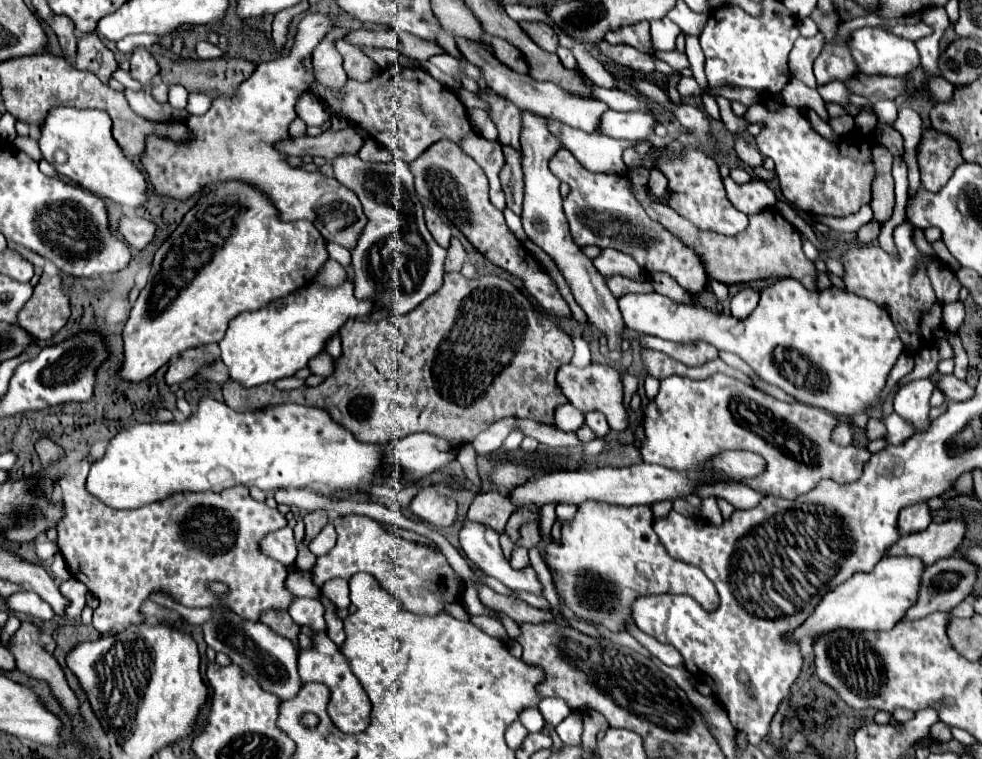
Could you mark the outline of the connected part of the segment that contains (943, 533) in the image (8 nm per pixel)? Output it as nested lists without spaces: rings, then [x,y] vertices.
[[[947,520],[943,524],[929,524],[923,532],[901,536],[889,550],[887,556],[915,556],[923,564],[935,564],[941,558],[953,554],[961,544],[965,524],[961,520]]]

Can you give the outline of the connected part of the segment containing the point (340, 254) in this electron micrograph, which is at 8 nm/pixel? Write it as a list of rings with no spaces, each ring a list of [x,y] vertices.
[[[328,242],[326,249],[330,258],[337,260],[337,262],[341,262],[341,264],[347,268],[347,272],[351,272],[351,268],[349,268],[349,260],[351,260],[351,256],[349,256],[347,248],[343,248],[343,246],[339,246],[339,244],[334,242]]]

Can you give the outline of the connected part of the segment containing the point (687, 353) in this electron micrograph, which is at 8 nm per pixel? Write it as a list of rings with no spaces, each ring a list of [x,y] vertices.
[[[637,334],[639,338],[639,344],[645,346],[645,348],[653,348],[653,350],[659,350],[659,352],[665,352],[667,356],[671,356],[673,360],[681,362],[681,364],[687,364],[687,366],[703,366],[707,364],[709,360],[715,360],[719,358],[719,350],[715,350],[713,346],[707,346],[707,344],[699,344],[699,346],[679,346],[679,344],[673,344],[673,342],[665,342],[661,338],[655,338],[655,336],[645,336],[645,334]]]

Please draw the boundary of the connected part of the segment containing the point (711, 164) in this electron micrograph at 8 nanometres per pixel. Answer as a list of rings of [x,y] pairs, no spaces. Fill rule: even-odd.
[[[687,148],[687,154],[683,160],[669,162],[667,158],[661,158],[657,162],[657,168],[667,176],[669,180],[667,188],[671,188],[673,192],[673,200],[669,202],[669,206],[675,208],[677,214],[693,222],[699,230],[711,230],[711,232],[735,236],[747,228],[747,214],[739,212],[729,202],[717,170],[717,162],[709,158],[705,152],[701,152],[699,148]]]

